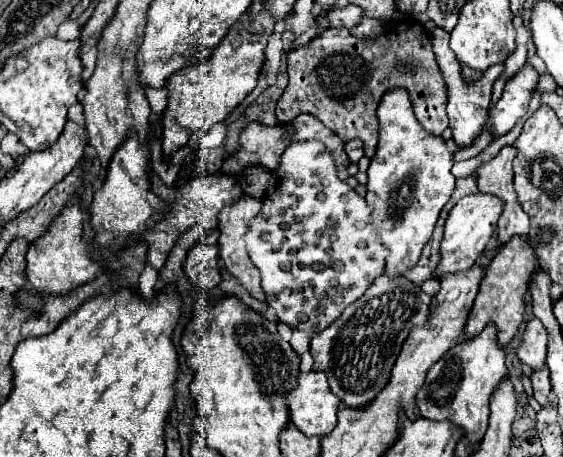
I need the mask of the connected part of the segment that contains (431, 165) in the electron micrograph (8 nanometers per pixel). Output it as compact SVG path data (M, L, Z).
M405 90L387 92L379 104L377 116L379 146L369 166L367 202L373 206L375 228L389 248L387 276L401 276L417 264L441 208L455 190L455 176L451 174L453 150L443 138L435 138L419 128Z

